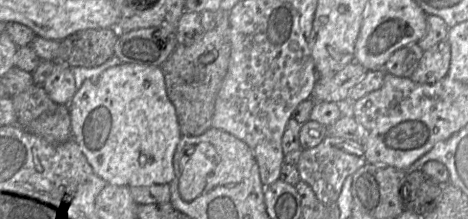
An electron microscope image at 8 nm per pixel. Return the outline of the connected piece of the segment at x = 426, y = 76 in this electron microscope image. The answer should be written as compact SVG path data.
M444 39L423 52L410 79L419 84L434 84L447 75L450 57L450 44Z

